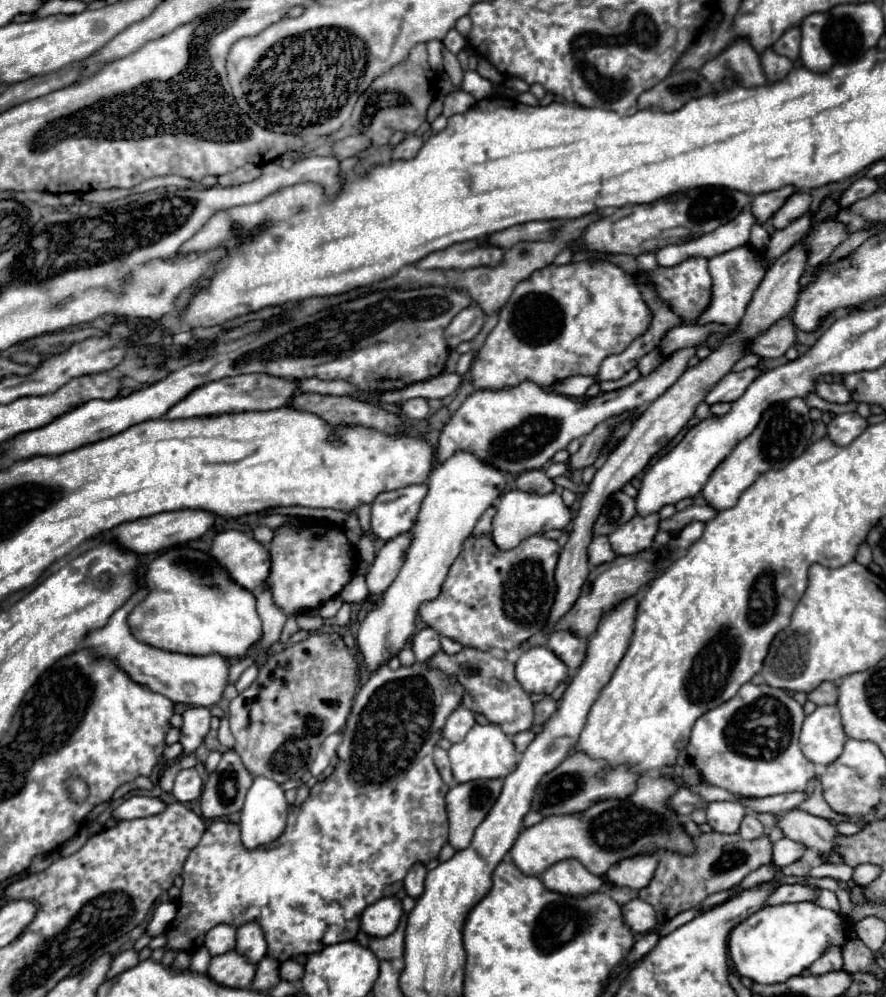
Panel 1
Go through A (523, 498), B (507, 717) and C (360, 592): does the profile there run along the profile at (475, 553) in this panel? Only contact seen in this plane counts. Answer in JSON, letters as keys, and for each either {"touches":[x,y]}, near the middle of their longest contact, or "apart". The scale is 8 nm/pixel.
{"A":{"touches":[513,547]},"B":{"touches":[487,650]},"C":"apart"}

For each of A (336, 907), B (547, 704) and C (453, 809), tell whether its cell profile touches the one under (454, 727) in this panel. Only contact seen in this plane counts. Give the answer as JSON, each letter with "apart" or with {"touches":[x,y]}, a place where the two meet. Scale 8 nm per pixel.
{"A":{"touches":[446,720]},"B":"apart","C":"apart"}

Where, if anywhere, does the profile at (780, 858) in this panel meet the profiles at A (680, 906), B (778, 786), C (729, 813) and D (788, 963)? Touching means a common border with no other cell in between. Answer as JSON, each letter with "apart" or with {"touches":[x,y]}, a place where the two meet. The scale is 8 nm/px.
{"A":{"touches":[771,852]},"B":"apart","C":"apart","D":"apart"}

